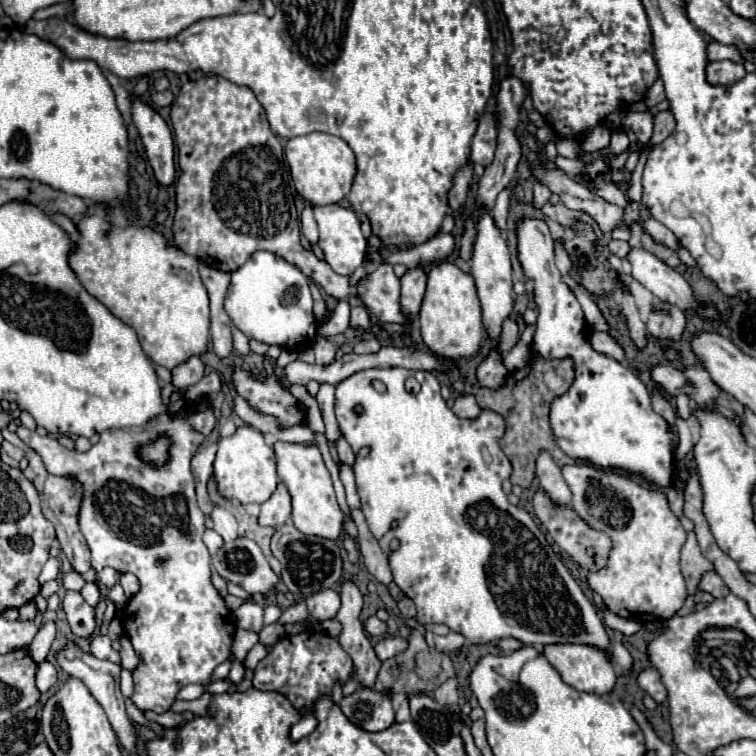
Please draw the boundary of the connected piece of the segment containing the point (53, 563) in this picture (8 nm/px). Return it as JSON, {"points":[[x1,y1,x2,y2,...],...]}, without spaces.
{"points":[[51,557,51,559,45,563,45,567,43,567,41,575,39,575,39,581,45,583,45,581,51,581,51,579,57,579,57,577,59,577,59,567,61,567,59,559]]}

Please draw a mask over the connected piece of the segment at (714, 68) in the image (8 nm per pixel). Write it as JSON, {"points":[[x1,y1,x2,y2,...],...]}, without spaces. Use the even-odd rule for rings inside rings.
{"points":[[713,61,713,63,707,65,709,83,715,83,715,85,731,85,731,83,743,79,743,75,745,75,743,63,735,63,735,61]]}

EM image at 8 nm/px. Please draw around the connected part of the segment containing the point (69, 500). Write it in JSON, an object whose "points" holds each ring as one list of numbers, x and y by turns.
{"points":[[5,429,5,431,3,431,3,437,25,451,25,457,29,459,29,467,27,467,23,473,25,473,25,477,35,485,35,489,37,489,39,493,43,517,49,519,49,521,55,525,61,551,67,555,67,559,71,561,73,569,75,569,77,573,87,573,89,567,91,567,91,553,89,553,89,547,87,547,87,543,85,543,85,537,81,535,81,531,79,531,79,527,77,527,77,525,79,525,79,523,77,523,77,519,79,519,79,509,81,509,81,501,83,501,83,485,81,485,75,477,57,477,57,475,51,475,51,473,45,469,41,457,39,457,31,447,27,447,15,433,9,433,9,431]]}

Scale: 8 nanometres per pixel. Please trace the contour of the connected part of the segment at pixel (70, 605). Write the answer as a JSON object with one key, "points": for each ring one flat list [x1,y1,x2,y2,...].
{"points":[[67,591,65,599,63,599,63,609,67,613,67,621,69,621,73,637,91,639,91,635,95,633,95,627,97,627,95,609,85,603,81,593]]}

